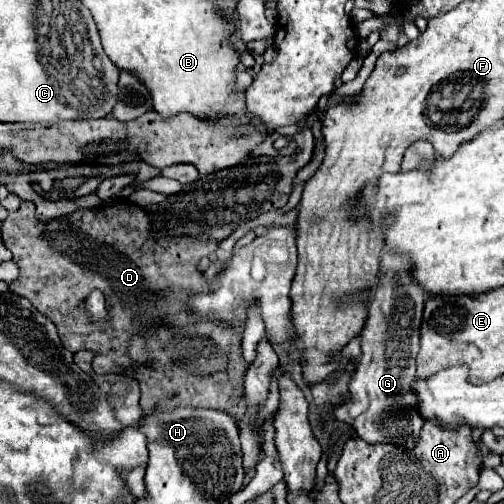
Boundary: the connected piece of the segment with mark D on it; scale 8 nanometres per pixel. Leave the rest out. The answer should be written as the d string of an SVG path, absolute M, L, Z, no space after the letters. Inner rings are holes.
M119 198L115 200L113 204L109 206L99 206L95 210L77 210L69 216L63 216L63 218L57 218L53 222L39 222L35 218L35 204L33 202L21 202L21 208L17 212L11 212L5 220L3 220L3 226L1 226L1 236L3 236L3 244L7 250L11 250L13 254L13 262L19 266L19 276L15 282L9 284L9 290L13 292L13 296L23 296L27 298L41 314L45 314L59 330L59 336L61 336L61 342L65 344L67 350L71 352L79 352L79 350L89 350L95 354L93 358L93 370L97 374L125 374L125 376L131 376L139 382L141 386L141 408L145 414L153 412L153 410L169 410L169 408L177 408L177 406L193 406L193 408L213 408L213 410L223 410L227 412L229 416L235 418L235 424L237 428L241 430L241 422L243 422L243 416L245 416L245 410L247 410L247 402L245 402L245 396L241 394L241 400L237 404L233 404L233 396L235 396L235 388L241 384L243 388L243 378L245 378L245 362L243 362L243 354L241 354L241 334L231 328L229 324L221 324L221 322L213 322L213 320L207 320L207 318L199 318L199 316L193 316L189 306L187 304L187 298L189 294L209 294L211 290L211 284L209 280L199 272L197 268L197 262L203 258L203 256L209 256L217 250L217 240L213 238L205 238L205 236L181 236L181 238L171 238L171 236L165 236L161 232L153 232L151 228L151 218L147 212L143 212L141 206L137 204L131 204L129 200L125 198ZM93 290L101 290L103 296L105 296L105 302L107 302L107 318L105 322L93 322L89 320L87 312L85 312L85 300L87 296L93 292ZM139 334L143 340L145 340L145 346L149 350L149 358L147 362L135 362L129 358L129 344L131 344L131 338Z

